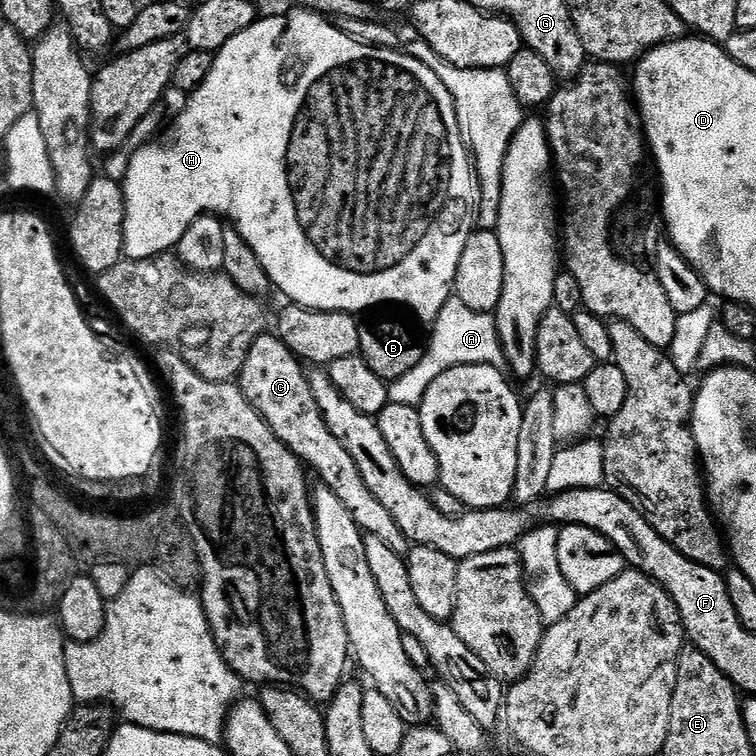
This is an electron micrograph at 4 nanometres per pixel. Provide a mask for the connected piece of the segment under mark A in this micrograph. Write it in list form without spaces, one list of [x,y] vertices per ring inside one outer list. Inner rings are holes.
[[[450,298],[438,309],[430,343],[422,362],[410,370],[410,374],[402,374],[402,378],[391,381],[388,386],[388,399],[393,404],[417,407],[424,401],[426,390],[434,386],[434,378],[446,374],[446,370],[457,368],[463,364],[489,364],[495,368],[505,367],[503,346],[500,344],[500,335],[496,329],[495,315],[478,310],[470,310],[466,302]]]

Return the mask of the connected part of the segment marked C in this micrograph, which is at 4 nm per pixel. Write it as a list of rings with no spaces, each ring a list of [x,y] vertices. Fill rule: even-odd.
[[[279,335],[260,336],[250,348],[250,354],[246,354],[246,362],[240,371],[240,393],[252,403],[254,410],[260,412],[260,417],[268,423],[273,434],[311,471],[313,468],[324,479],[321,481],[325,487],[334,490],[338,498],[342,498],[342,504],[350,510],[361,532],[382,538],[382,542],[386,542],[390,550],[407,553],[410,541],[404,536],[398,522],[394,520],[390,510],[386,510],[386,506],[378,502],[378,498],[362,478],[354,458],[350,458],[350,450],[346,450],[346,446],[342,446],[342,442],[338,442],[338,438],[330,434],[322,418],[322,410],[318,408],[318,402],[312,393],[309,373],[304,373],[303,367],[305,365],[300,357],[281,342]]]

